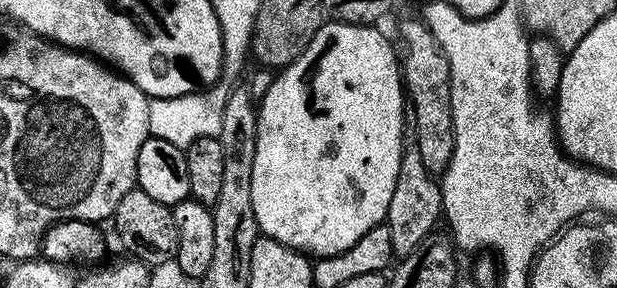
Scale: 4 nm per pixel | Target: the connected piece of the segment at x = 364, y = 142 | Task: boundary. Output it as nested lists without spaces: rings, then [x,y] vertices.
[[[323,22],[322,28],[318,30],[316,37],[312,37],[312,41],[304,49],[304,53],[300,53],[298,60],[281,68],[280,74],[257,108],[258,136],[256,137],[256,161],[252,165],[252,209],[256,213],[258,230],[265,238],[275,239],[284,245],[295,247],[310,257],[344,253],[344,249],[356,245],[356,241],[360,241],[360,237],[364,237],[368,229],[385,220],[388,201],[392,201],[392,189],[396,189],[396,177],[404,162],[402,156],[404,88],[395,44],[393,47],[378,30],[379,28],[374,25],[361,27],[351,23]]]

